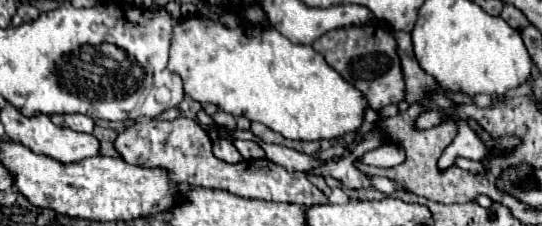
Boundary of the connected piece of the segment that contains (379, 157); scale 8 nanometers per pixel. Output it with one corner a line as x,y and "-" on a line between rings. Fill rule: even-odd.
384,144
362,156
362,162
370,164
370,166
380,166
380,168
394,168
394,166
402,164
404,160
406,160
406,154
396,144

